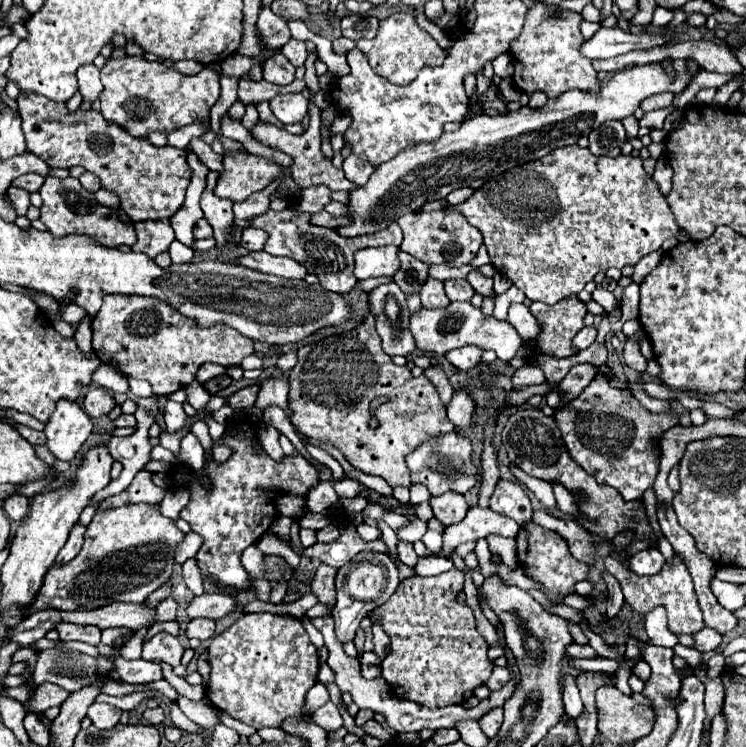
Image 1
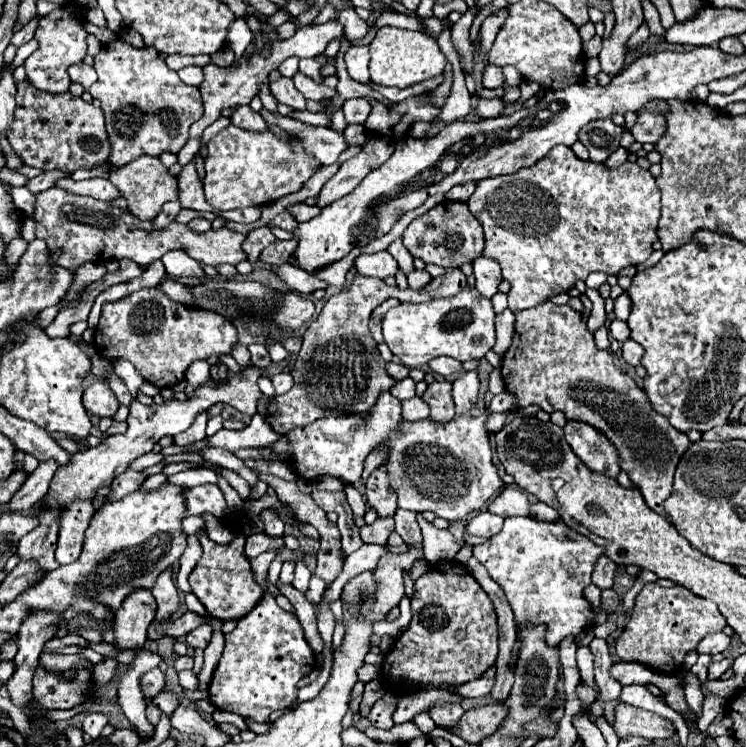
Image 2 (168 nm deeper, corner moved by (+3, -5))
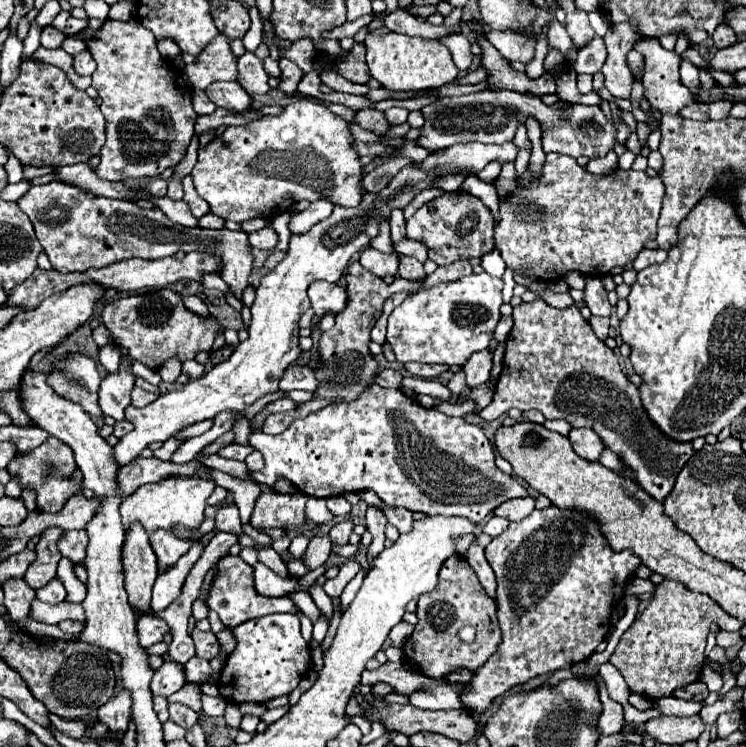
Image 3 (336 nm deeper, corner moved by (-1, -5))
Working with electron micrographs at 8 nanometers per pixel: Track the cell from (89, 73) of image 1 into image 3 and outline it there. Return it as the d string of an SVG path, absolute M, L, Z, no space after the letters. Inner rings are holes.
M88 51L74 55L74 71L78 75L92 75L96 71L96 63Z

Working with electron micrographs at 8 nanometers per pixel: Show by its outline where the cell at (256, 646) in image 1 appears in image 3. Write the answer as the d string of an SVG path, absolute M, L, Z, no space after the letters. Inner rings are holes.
M276 613L244 621L232 629L238 639L236 649L228 655L218 687L226 701L266 703L274 697L292 693L302 677L310 671L310 647L300 635L300 619L288 613Z

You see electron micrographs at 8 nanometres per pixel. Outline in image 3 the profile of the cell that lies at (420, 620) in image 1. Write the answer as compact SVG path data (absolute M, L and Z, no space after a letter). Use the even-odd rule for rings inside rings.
M452 555L448 561L444 561L442 569L440 569L440 581L438 587L426 595L420 595L418 599L418 625L412 633L412 637L406 641L406 645L402 647L404 651L404 661L414 667L416 671L424 671L430 677L444 677L444 673L452 673L458 669L478 669L480 665L484 665L488 661L488 657L496 651L496 647L500 645L500 627L496 621L496 603L492 597L488 597L488 593L484 591L484 587L480 585L474 569L468 565L468 561L462 555ZM472 625L476 629L476 639L472 643L462 643L458 639L458 631L460 627Z

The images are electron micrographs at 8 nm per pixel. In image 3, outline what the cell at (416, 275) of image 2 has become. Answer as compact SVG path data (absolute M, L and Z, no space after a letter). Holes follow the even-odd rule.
M402 257L398 275L404 279L410 279L410 281L416 281L416 277L424 277L426 273L424 273L424 267L420 261L416 261L412 257Z

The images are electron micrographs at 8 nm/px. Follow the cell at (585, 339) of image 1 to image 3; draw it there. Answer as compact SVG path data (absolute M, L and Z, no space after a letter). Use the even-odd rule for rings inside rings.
M586 277L586 287L584 287L584 301L592 315L608 317L610 315L610 303L608 303L608 291L604 289L600 277Z

